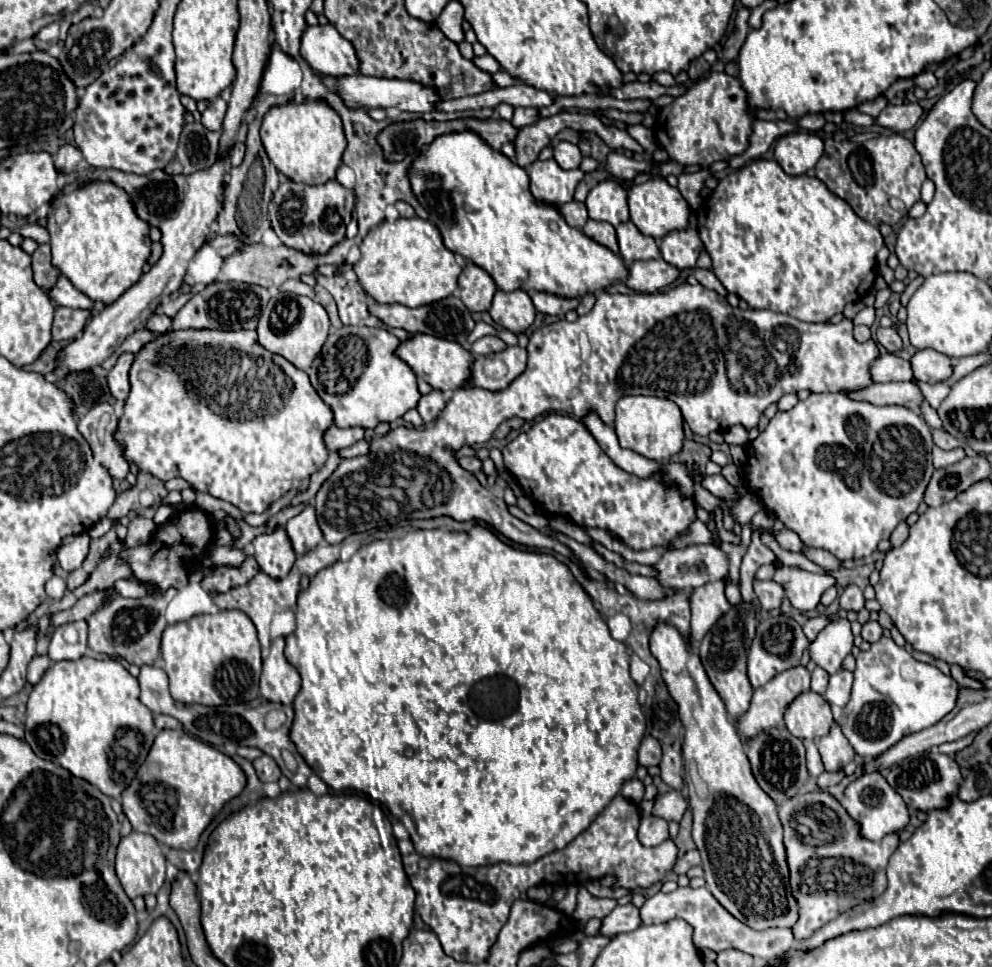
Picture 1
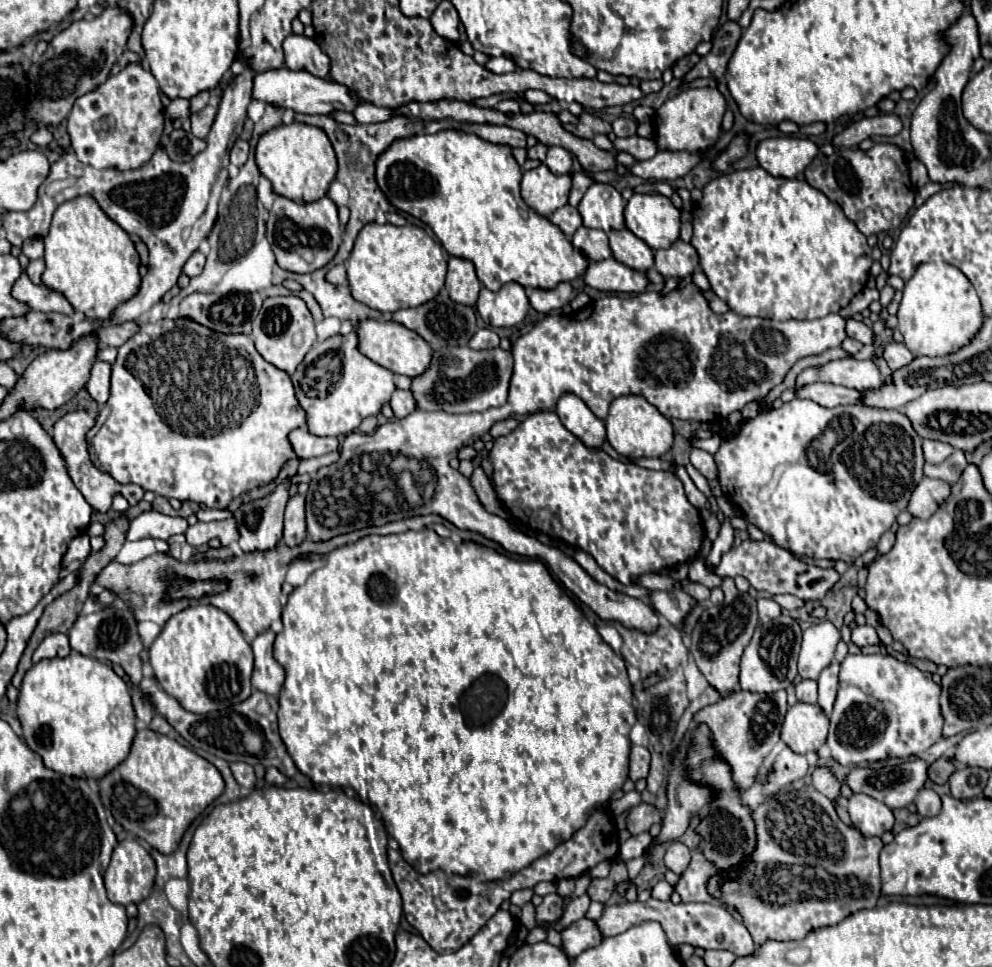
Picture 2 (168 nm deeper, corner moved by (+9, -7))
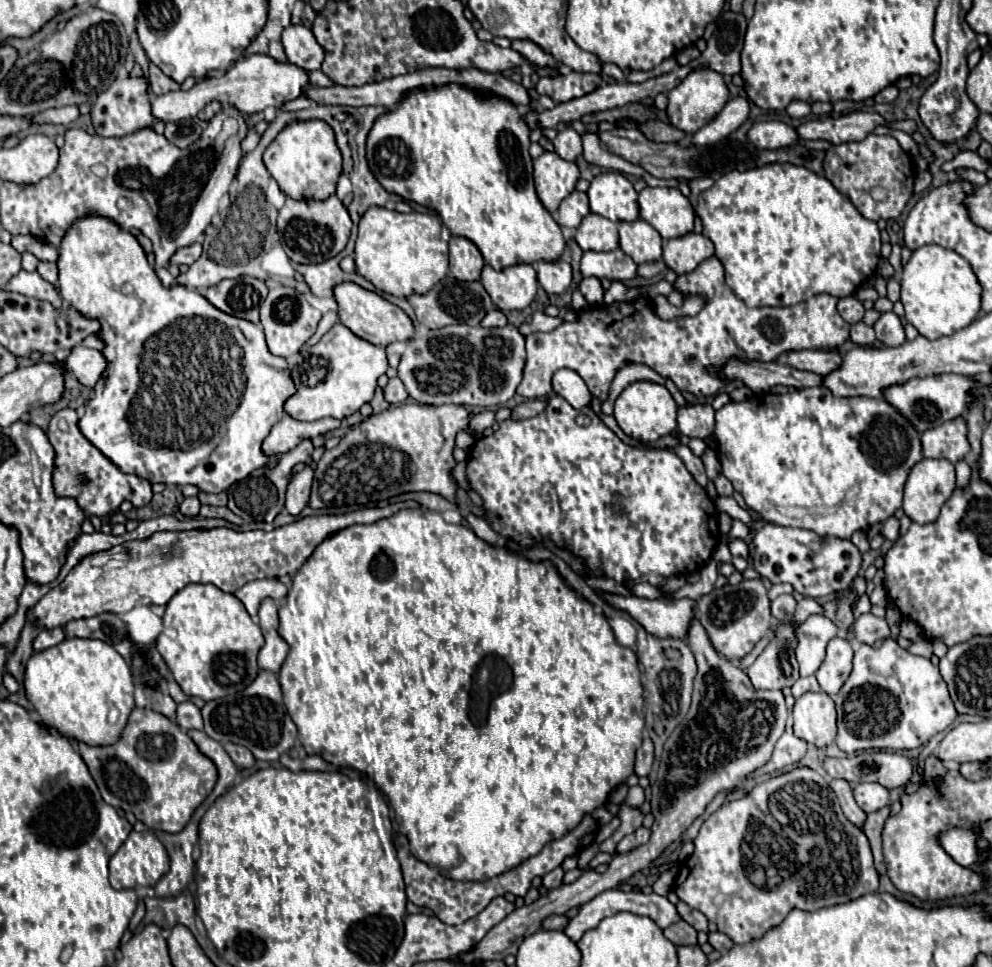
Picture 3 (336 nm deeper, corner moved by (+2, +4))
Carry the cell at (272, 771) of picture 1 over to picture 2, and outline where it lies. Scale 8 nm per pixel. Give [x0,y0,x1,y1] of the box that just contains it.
[231,763,257,789]

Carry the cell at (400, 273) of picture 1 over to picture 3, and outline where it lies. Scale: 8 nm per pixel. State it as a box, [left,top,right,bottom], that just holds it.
[355,206,448,296]

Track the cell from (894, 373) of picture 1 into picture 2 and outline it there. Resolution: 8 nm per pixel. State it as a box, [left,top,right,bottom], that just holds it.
[797,357,883,389]

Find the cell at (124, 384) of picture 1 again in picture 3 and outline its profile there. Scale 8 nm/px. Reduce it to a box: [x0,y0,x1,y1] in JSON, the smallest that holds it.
[66,346,104,388]

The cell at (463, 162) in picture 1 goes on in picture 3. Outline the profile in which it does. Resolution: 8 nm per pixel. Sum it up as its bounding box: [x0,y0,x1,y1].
[366,84,566,270]

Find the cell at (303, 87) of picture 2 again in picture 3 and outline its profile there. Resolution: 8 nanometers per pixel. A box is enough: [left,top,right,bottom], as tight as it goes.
[152,54,310,122]

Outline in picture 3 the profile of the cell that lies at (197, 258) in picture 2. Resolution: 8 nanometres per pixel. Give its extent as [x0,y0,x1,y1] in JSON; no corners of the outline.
[172,242,202,266]

